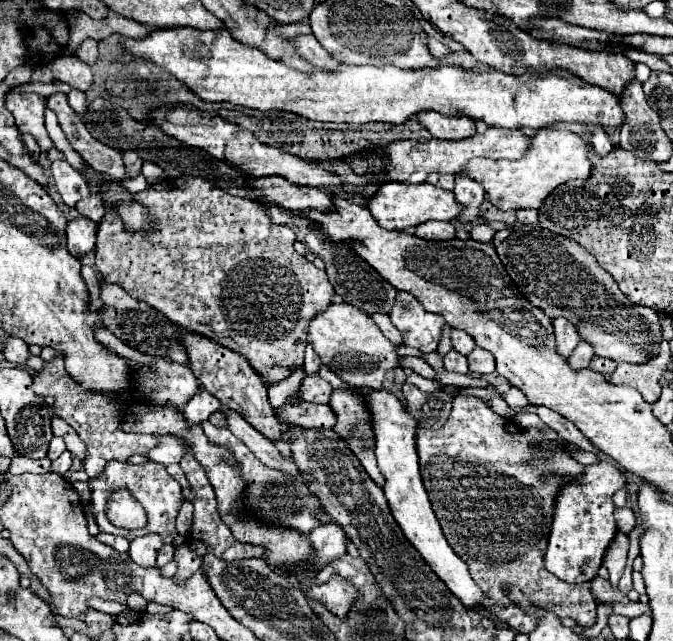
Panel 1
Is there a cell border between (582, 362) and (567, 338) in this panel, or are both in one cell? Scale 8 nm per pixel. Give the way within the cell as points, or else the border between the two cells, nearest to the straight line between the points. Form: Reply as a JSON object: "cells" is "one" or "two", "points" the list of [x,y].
{"cells":"two","points":[[567,358],[573,353],[573,350],[577,347],[577,344],[579,344],[579,342],[582,342],[582,340]]}

